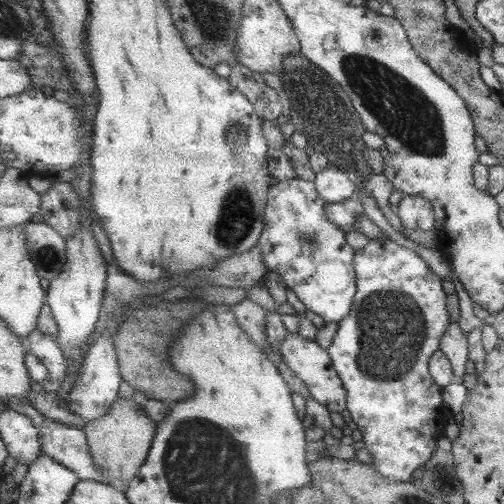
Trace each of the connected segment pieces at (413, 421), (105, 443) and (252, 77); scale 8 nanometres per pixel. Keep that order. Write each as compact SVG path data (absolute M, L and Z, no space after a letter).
M370 239L354 258L358 292L352 311L339 323L333 344L328 348L334 367L346 385L348 407L372 457L372 465L387 480L407 482L413 472L426 465L439 446L453 412L444 403L444 387L439 386L430 371L431 357L440 350L442 336L450 326L447 294L441 278L411 248L390 239Z
M138 393L129 398L119 397L111 405L107 416L87 423L84 428L96 467L102 472L102 476L108 473L103 482L123 493L128 490L126 482L130 483L146 463L158 431L158 423L151 420L151 417L147 416L146 409L142 408L143 399L145 397Z
M241 62L233 64L231 71L228 78L231 85L247 96L264 120L277 120L281 114L286 113L277 90L268 86L265 80L261 80L259 74L255 74Z

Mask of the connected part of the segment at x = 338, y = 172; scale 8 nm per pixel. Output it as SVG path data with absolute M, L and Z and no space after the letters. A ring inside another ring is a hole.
M330 166L318 174L316 181L318 193L327 203L343 203L355 198L355 180L343 169Z

